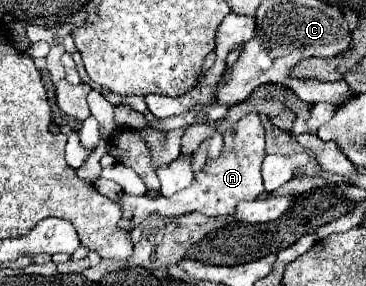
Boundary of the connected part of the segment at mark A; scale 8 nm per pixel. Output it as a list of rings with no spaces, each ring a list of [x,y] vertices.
[[[253,112],[239,120],[231,130],[225,132],[225,146],[223,156],[211,164],[203,166],[203,170],[195,176],[193,184],[169,198],[165,196],[133,196],[123,192],[121,200],[117,202],[123,210],[123,218],[119,226],[123,230],[137,228],[147,216],[159,214],[163,218],[183,216],[189,212],[201,212],[205,216],[221,216],[221,214],[233,214],[237,202],[241,200],[255,200],[263,192],[263,180],[261,180],[261,162],[265,158],[265,132],[263,124],[259,120],[259,114]]]

